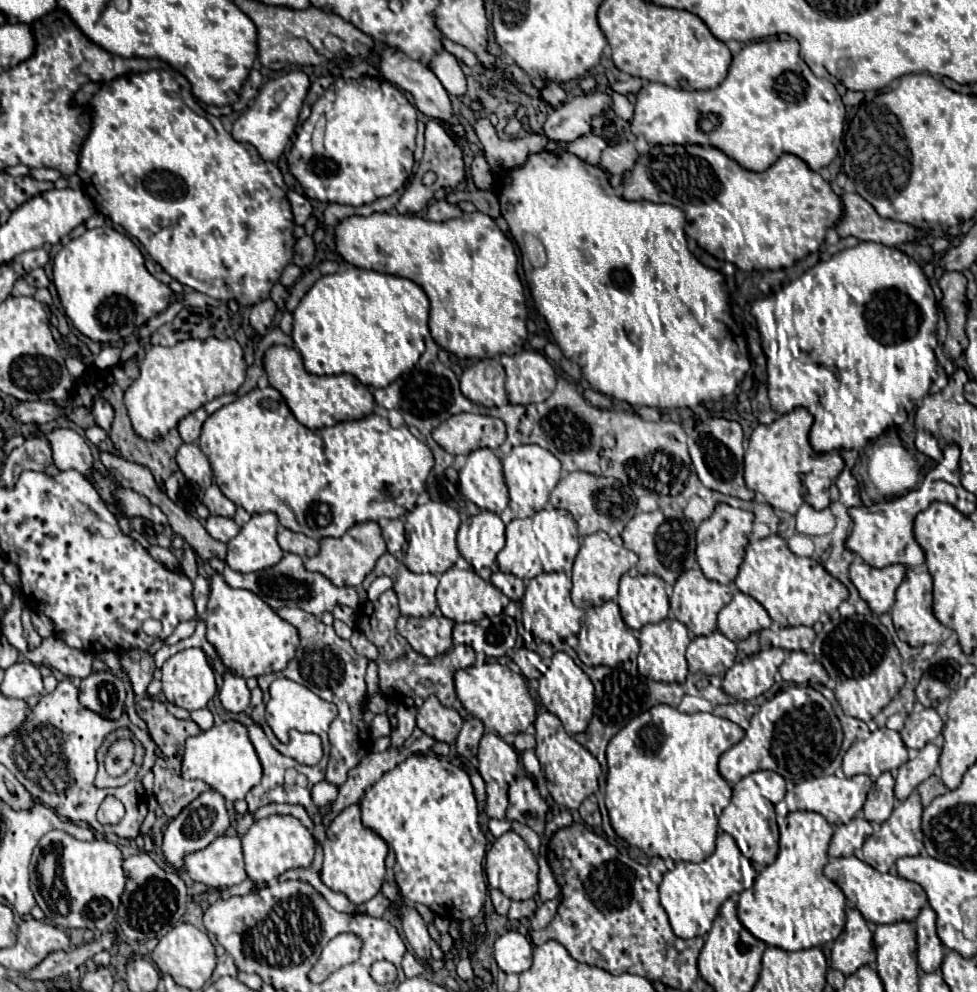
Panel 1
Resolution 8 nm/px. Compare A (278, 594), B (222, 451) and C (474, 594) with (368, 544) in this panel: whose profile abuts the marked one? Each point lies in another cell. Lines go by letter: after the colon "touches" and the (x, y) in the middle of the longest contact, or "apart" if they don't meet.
A: touches (327, 577)
B: touches (349, 528)
C: apart

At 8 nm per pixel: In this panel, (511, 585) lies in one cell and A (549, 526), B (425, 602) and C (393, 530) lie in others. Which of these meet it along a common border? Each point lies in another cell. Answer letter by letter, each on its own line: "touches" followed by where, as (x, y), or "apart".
A: touches (513, 575)
B: apart
C: apart

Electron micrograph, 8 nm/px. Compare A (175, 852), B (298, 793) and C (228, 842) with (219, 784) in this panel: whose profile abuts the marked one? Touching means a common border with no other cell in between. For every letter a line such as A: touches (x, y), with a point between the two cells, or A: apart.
A: touches (219, 792)
B: touches (259, 761)
C: apart

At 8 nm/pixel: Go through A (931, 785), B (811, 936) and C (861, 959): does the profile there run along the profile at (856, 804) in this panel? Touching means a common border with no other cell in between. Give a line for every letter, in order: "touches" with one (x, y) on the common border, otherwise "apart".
A: apart
B: touches (824, 817)
C: apart

